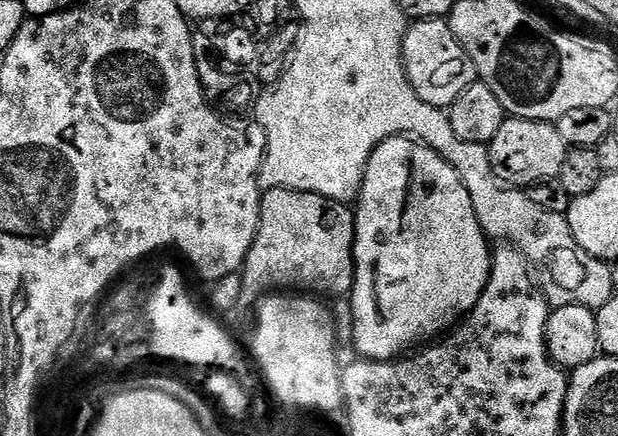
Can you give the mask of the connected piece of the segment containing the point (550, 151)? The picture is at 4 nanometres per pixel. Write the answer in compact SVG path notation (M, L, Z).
M508 116L507 121L501 123L497 135L493 135L487 154L493 171L504 186L525 187L537 183L537 179L554 182L561 171L561 163L565 163L568 148L554 123Z

